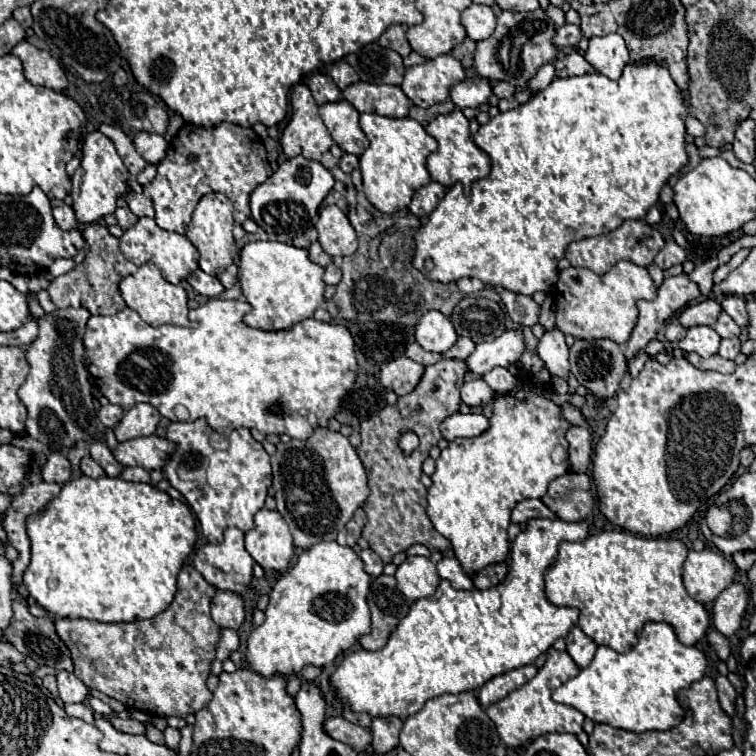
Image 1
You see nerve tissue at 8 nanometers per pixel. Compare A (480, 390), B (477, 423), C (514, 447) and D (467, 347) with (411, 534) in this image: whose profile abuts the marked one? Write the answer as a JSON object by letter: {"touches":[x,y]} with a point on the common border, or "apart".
{"A":{"touches":[459,393]},"B":{"touches":[443,420]},"C":{"touches":[431,521]},"D":{"touches":[453,358]}}

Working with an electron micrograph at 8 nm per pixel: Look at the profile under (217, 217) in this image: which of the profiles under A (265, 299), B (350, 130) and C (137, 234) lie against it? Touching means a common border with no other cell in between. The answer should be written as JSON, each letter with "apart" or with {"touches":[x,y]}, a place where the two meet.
{"A":{"touches":[238,255]},"B":"apart","C":{"touches":[195,248]}}

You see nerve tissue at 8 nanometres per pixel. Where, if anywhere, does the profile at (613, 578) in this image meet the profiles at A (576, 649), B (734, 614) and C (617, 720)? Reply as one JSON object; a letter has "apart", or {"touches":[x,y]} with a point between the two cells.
{"A":{"touches":[587,635]},"B":{"touches":[710,616]},"C":{"touches":[640,633]}}

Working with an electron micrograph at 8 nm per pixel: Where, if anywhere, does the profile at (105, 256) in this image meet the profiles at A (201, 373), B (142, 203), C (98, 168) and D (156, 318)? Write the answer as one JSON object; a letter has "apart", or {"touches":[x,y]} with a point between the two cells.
{"A":{"touches":[110,314]},"B":"apart","C":{"touches":[92,222]},"D":{"touches":[119,283]}}

